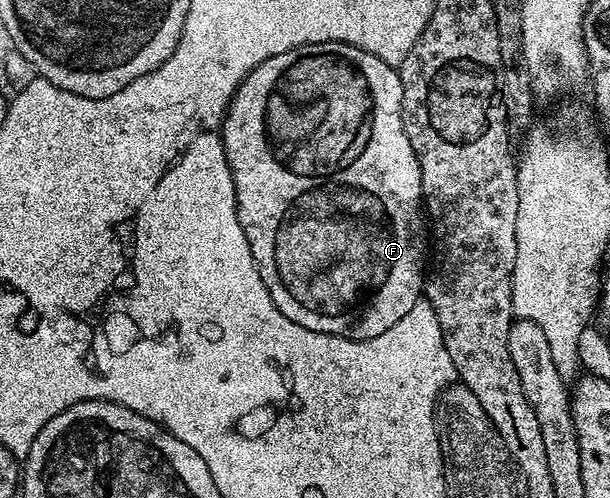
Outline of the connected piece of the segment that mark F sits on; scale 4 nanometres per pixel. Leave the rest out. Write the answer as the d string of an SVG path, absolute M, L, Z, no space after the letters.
M338 42L303 44L294 50L286 50L286 54L271 56L238 86L224 116L222 135L234 178L236 209L238 222L242 222L242 234L246 234L246 242L250 242L254 262L274 306L278 306L278 310L282 310L290 322L311 332L347 336L350 340L369 340L378 338L378 334L386 334L390 326L402 324L407 316L411 316L412 309L421 303L422 289L426 284L426 228L424 232L420 167L410 146L410 138L406 138L406 130L402 126L402 82L399 71L393 65L382 62L382 58L366 50Z

